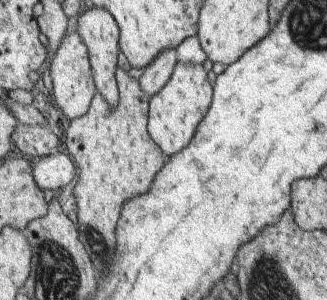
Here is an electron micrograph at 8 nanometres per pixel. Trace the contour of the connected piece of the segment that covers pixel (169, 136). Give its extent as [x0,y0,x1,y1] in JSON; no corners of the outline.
[148,61,213,158]

